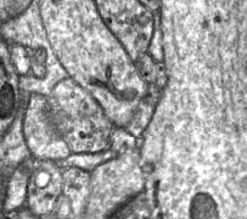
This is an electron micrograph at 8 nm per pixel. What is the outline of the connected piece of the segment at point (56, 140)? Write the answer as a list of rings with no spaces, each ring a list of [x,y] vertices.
[[[30,95],[23,121],[24,138],[36,161],[62,161],[72,152],[52,123],[47,98]]]

